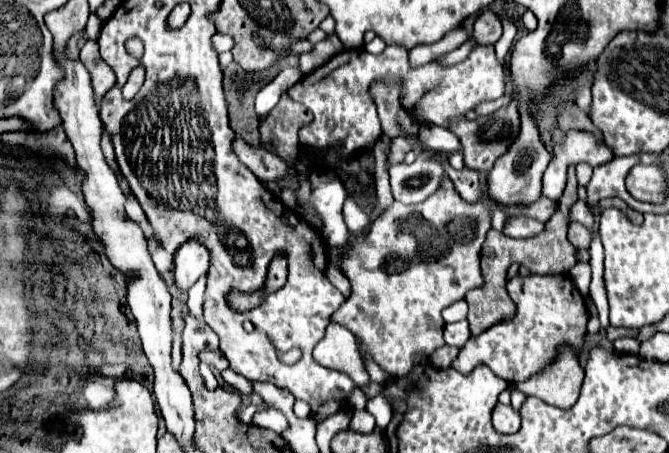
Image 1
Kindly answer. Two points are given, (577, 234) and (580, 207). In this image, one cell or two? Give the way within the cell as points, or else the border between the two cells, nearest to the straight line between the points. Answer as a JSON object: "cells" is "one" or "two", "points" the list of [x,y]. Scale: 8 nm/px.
{"cells":"two","points":[[570,222],[581,223],[593,236]]}

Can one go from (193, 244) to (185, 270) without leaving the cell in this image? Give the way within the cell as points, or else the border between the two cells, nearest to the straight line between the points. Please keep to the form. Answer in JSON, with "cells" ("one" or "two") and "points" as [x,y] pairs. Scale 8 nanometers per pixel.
{"cells":"one","points":[[192,257]]}

